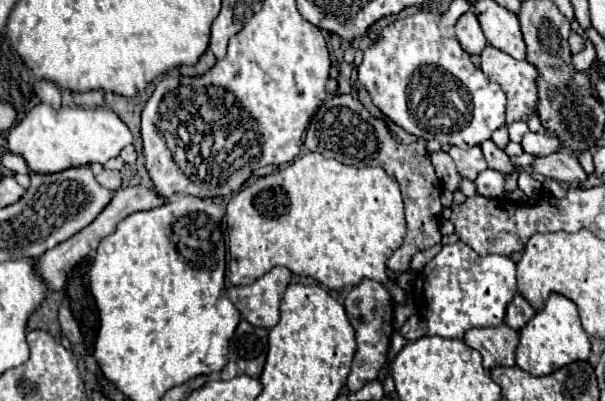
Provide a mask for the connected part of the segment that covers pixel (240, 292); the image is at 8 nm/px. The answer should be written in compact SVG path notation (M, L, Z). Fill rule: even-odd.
M273 267L251 285L227 287L227 295L251 325L271 329L279 323L281 295L289 281L291 271L287 267Z

